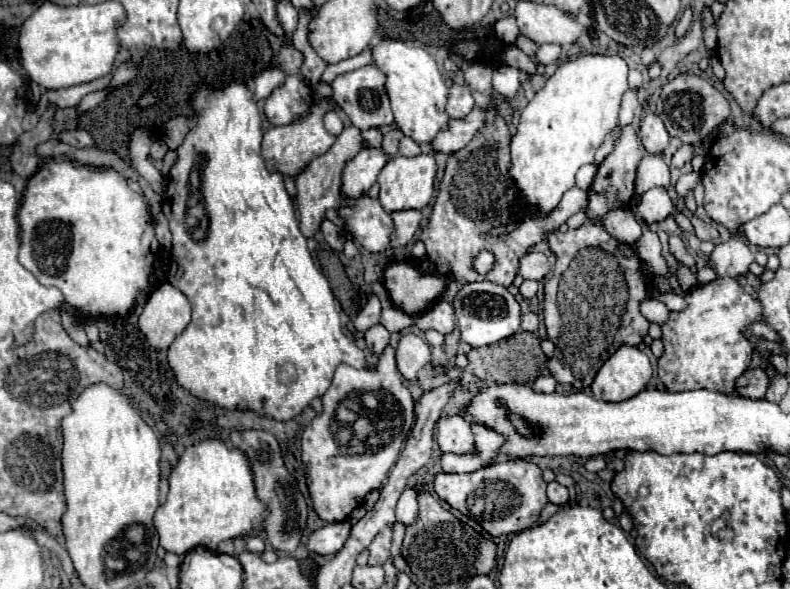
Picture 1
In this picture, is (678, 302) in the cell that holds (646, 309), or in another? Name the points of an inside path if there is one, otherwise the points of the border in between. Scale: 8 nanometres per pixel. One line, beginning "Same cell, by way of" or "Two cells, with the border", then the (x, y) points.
Two cells, with the border (654, 297), (656, 299), (659, 299), (660, 301), (663, 301), (667, 305), (667, 308), (669, 308), (669, 310), (671, 311)

